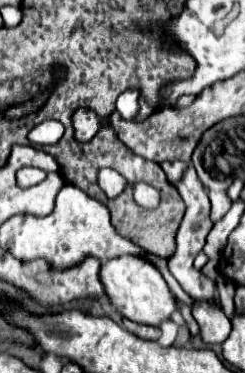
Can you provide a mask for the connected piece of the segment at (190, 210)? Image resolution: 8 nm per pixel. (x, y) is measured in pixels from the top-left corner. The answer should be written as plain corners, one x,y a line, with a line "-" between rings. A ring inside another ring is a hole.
192,165
184,171
184,191
182,191
182,179
178,179
172,185
182,195
182,201
186,205
186,213
184,213
184,219
182,219
178,231
176,231
176,251
168,259
168,269
192,299
212,299
212,297
216,297
216,283
194,267
194,259
196,259
198,251
202,251
202,247
206,243
206,235
212,229
212,223
210,223
210,217
208,217
210,215
210,201
208,201
206,189
200,183
200,179
198,179

